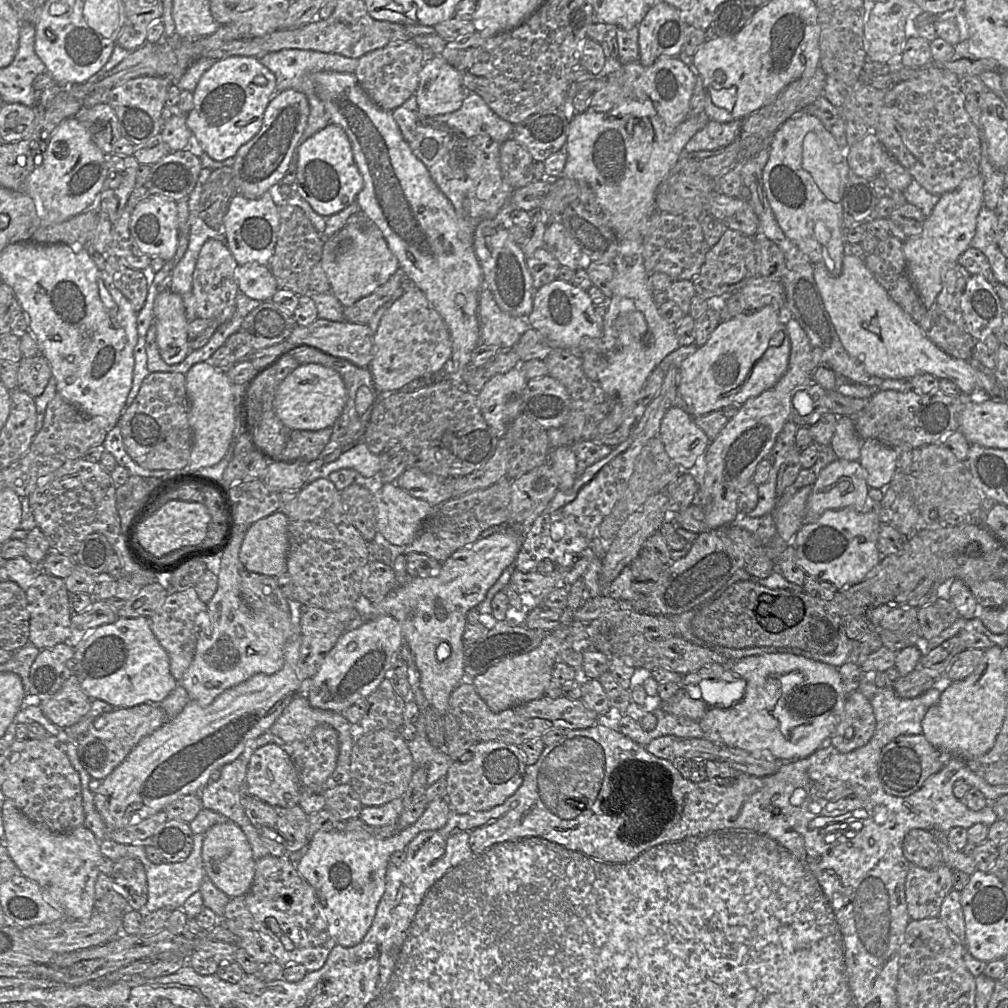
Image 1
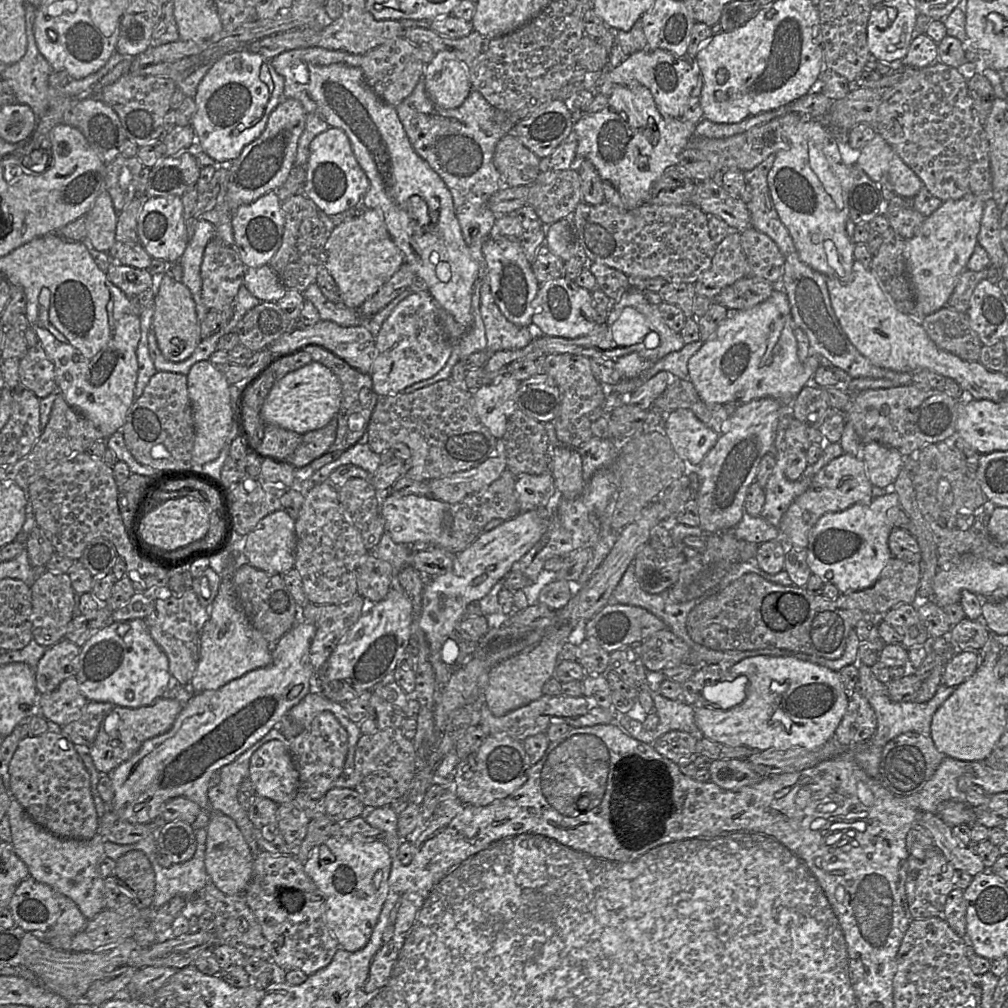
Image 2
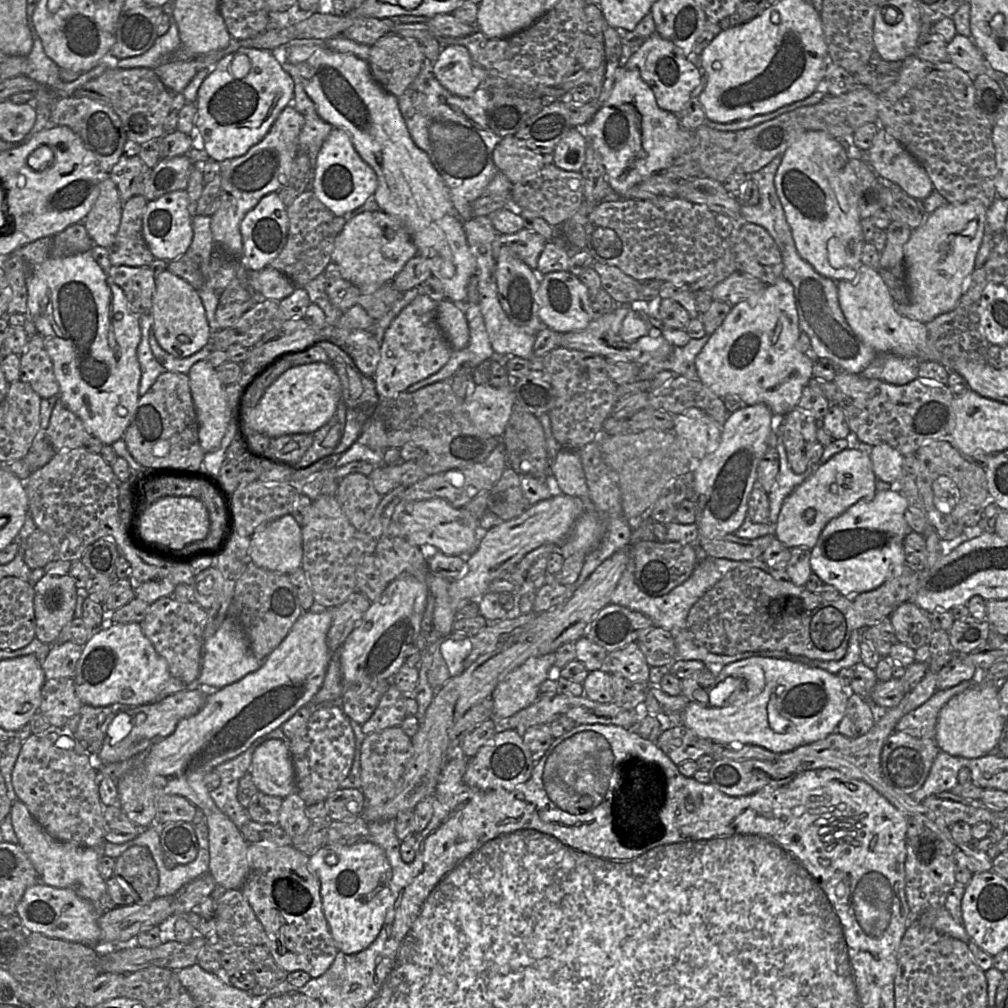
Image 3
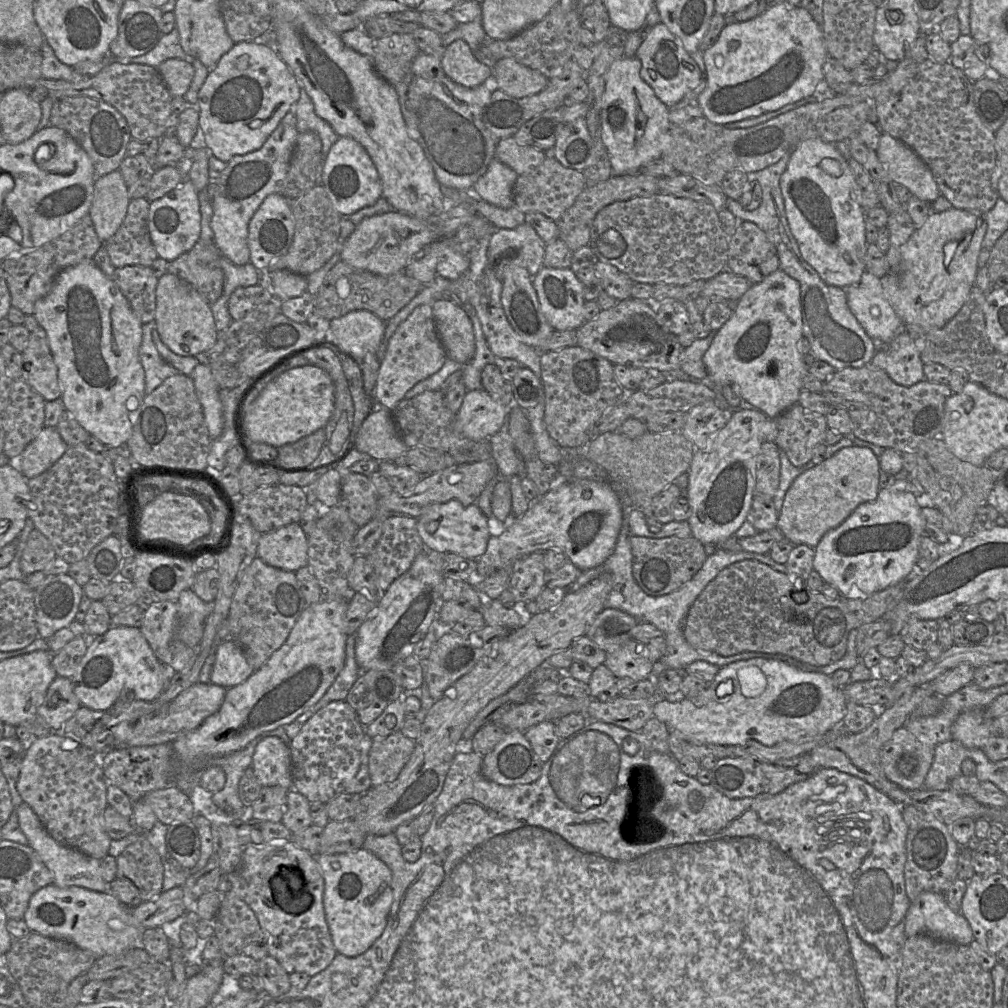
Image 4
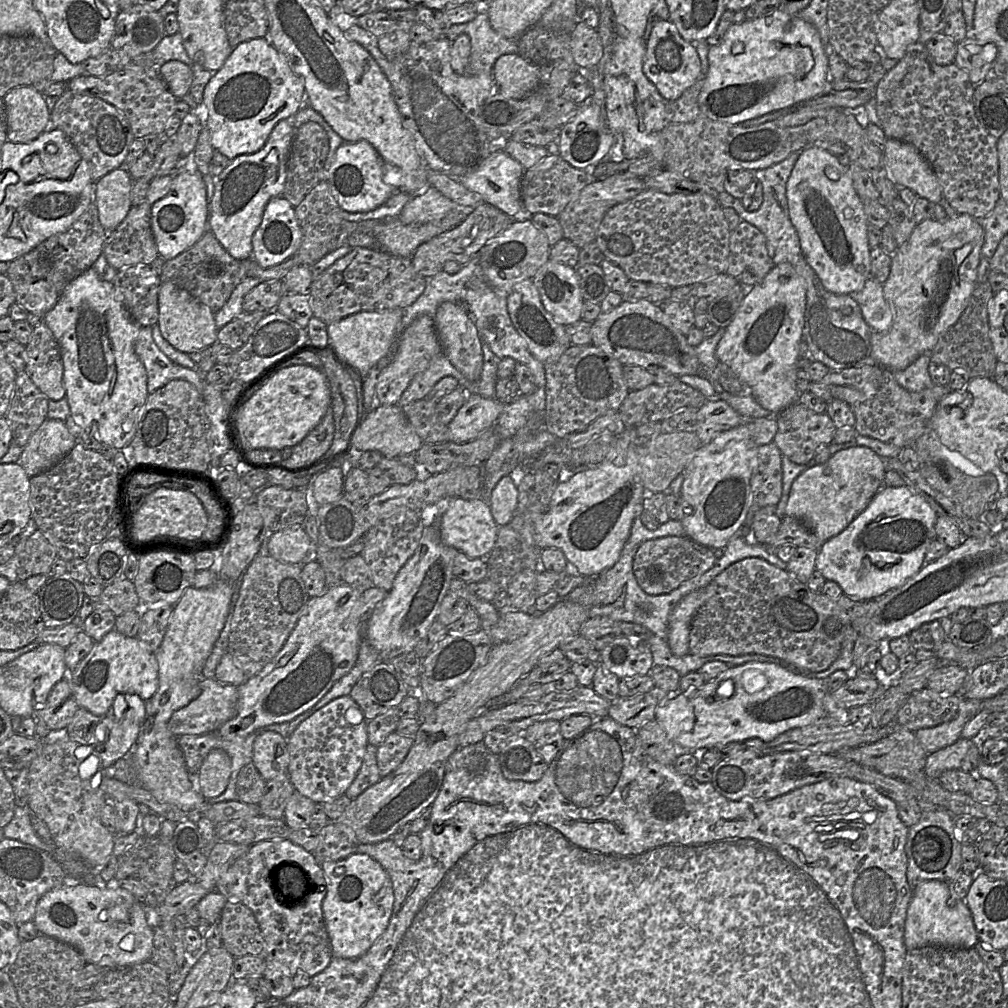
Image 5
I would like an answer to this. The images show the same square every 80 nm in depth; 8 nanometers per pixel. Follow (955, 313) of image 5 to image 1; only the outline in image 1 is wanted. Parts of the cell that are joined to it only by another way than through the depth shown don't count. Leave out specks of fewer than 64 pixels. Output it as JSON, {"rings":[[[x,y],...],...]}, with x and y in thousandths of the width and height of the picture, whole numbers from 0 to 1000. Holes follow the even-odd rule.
{"rings":[[[971,172],[956,178],[951,185],[933,194],[925,211],[917,220],[915,230],[896,241],[901,274],[919,306],[924,306],[935,287],[938,269],[950,261],[967,234],[969,215],[976,201],[976,179]]]}

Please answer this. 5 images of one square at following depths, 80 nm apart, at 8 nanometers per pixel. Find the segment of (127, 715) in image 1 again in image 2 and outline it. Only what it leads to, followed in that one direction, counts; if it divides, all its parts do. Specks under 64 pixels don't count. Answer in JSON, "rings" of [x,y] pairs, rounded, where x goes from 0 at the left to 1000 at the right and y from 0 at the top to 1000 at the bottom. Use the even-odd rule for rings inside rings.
{"rings":[[[161,690],[151,698],[137,702],[114,700],[114,706],[118,711],[118,730],[111,732],[102,723],[101,715],[95,733],[88,741],[88,749],[94,762],[100,769],[110,767],[115,761],[130,752],[145,734],[166,726],[172,720],[184,698],[176,693]]]}

